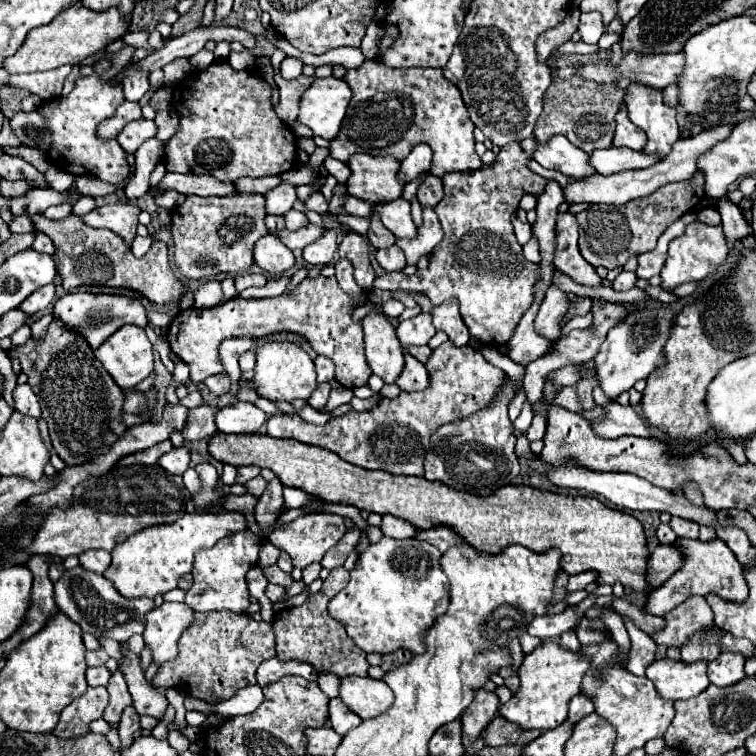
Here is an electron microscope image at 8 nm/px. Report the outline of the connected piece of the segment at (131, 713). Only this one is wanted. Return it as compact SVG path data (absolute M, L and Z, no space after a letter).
M127 706L123 710L123 716L121 716L117 730L121 736L121 748L127 748L127 744L133 742L133 734L139 730L139 714L135 712L133 706Z

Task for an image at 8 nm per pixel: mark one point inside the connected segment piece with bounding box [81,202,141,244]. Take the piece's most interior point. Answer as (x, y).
(122, 218)

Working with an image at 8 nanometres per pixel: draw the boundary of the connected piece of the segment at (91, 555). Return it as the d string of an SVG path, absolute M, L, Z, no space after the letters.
M87 550L79 556L79 562L85 570L91 570L95 574L103 574L111 564L111 554L105 550Z

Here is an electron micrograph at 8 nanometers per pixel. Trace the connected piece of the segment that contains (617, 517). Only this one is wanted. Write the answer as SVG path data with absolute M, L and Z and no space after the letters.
M215 432L207 444L207 450L215 460L235 468L245 464L269 468L283 486L301 488L325 502L351 504L359 510L377 514L395 514L421 530L449 526L473 548L487 554L499 554L511 544L521 544L533 552L559 548L567 574L595 570L599 574L597 584L621 582L635 592L647 592L647 544L641 522L631 514L611 510L589 496L573 498L541 492L531 486L509 484L483 498L447 488L443 482L363 470L319 446L301 444L291 438L271 438L267 434L227 436Z

